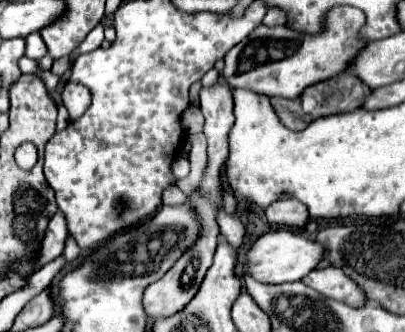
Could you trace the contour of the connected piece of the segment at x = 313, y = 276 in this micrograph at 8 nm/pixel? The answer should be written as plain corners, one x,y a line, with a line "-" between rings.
336,267
310,271
302,279
302,283
306,283
308,287
316,289
322,295
326,295
330,299
336,299
336,301
342,301
350,307
360,307
366,301
364,293
356,287
356,283
352,279
346,279
342,269
336,269

